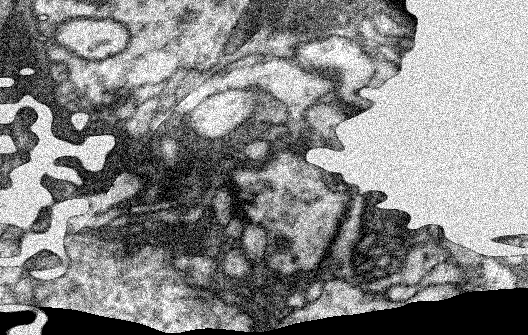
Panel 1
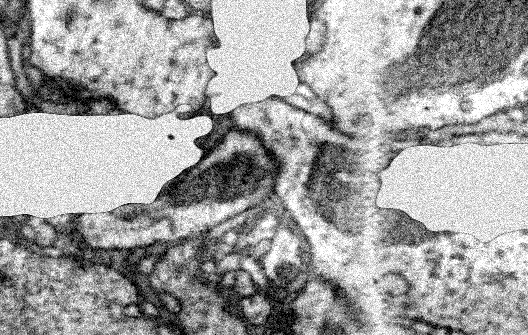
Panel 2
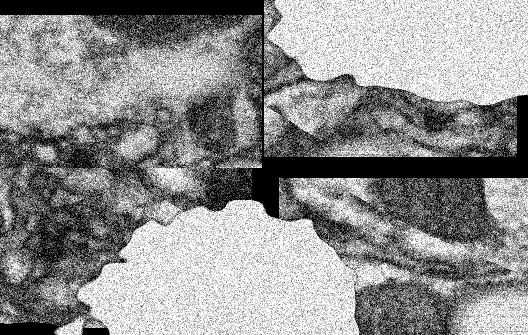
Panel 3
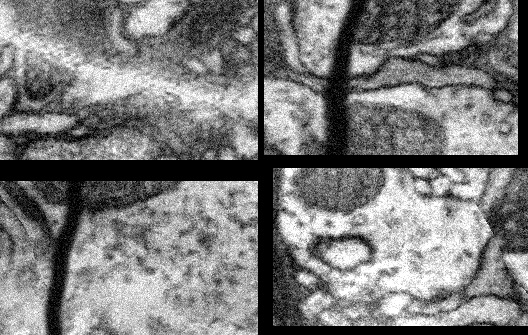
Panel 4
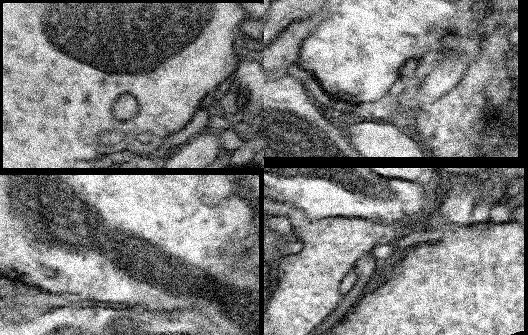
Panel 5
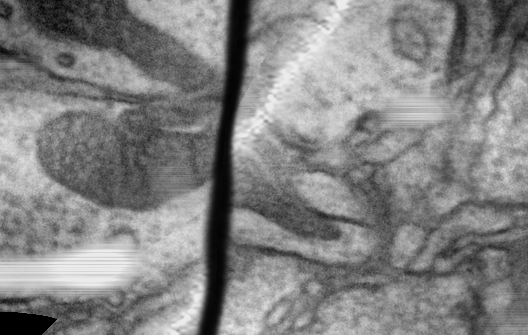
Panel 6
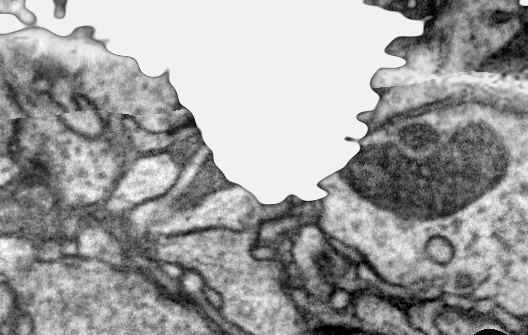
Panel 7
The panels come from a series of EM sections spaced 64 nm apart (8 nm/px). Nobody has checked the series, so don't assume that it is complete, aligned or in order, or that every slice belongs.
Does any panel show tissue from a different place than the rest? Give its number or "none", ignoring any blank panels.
none

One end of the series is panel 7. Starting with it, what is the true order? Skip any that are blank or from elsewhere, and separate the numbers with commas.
7, 5, 6, 2, 3, 4, 1

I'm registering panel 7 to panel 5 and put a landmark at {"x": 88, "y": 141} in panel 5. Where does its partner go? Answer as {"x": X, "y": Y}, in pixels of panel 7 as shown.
{"x": 480, "y": 279}

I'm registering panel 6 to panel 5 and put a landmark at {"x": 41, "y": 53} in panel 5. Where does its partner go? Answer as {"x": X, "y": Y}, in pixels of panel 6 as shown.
{"x": 34, "y": 177}

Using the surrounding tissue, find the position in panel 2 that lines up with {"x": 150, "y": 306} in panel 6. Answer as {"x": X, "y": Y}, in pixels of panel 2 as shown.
{"x": 354, "y": 328}

